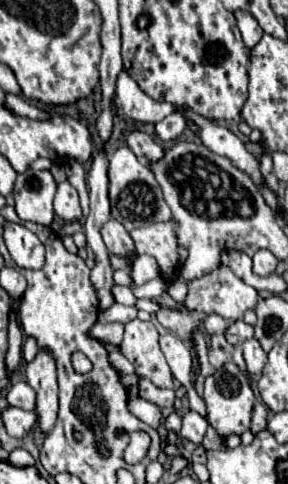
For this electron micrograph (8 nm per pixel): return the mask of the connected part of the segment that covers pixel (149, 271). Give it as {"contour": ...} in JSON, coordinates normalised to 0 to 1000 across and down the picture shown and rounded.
{"contour":[[[483,527],[455,552],[455,572],[476,589],[497,589],[538,572],[552,572],[552,548],[524,527]]]}

